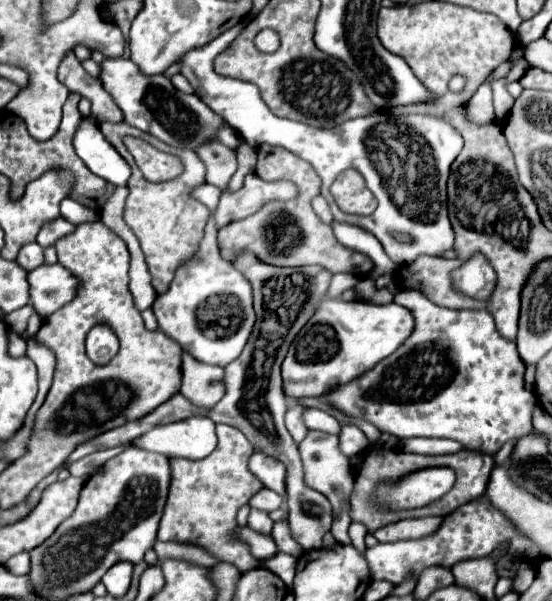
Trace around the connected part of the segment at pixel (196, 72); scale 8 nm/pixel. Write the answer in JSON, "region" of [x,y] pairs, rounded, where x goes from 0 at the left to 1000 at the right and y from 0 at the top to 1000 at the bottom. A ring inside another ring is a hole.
{"region":[[[438,33],[380,73],[344,83],[330,93],[330,123],[351,143],[355,160],[366,163],[366,170],[380,176],[380,183],[395,186],[420,213],[428,213],[453,243],[514,243],[529,256],[540,253],[540,263],[562,270],[583,296],[583,326],[598,339],[605,366],[674,386],[696,409],[707,433],[721,439],[746,439],[764,423],[801,429],[808,416],[819,416],[822,383],[815,376],[808,349],[808,300],[815,290],[815,273],[833,256],[841,240],[833,220],[801,196],[764,190],[714,193],[707,186],[678,186],[674,193],[630,200],[601,216],[576,216],[547,203],[496,193],[460,140],[406,130],[384,113],[391,90],[409,83],[420,67],[428,67],[428,60],[446,47],[446,37],[453,33]],[[630,280],[649,283],[659,293],[663,309],[685,329],[685,349],[678,349],[678,356],[634,359],[605,339],[598,309],[612,296],[612,290]],[[710,383],[743,389],[750,403],[717,403],[707,393]]]}

